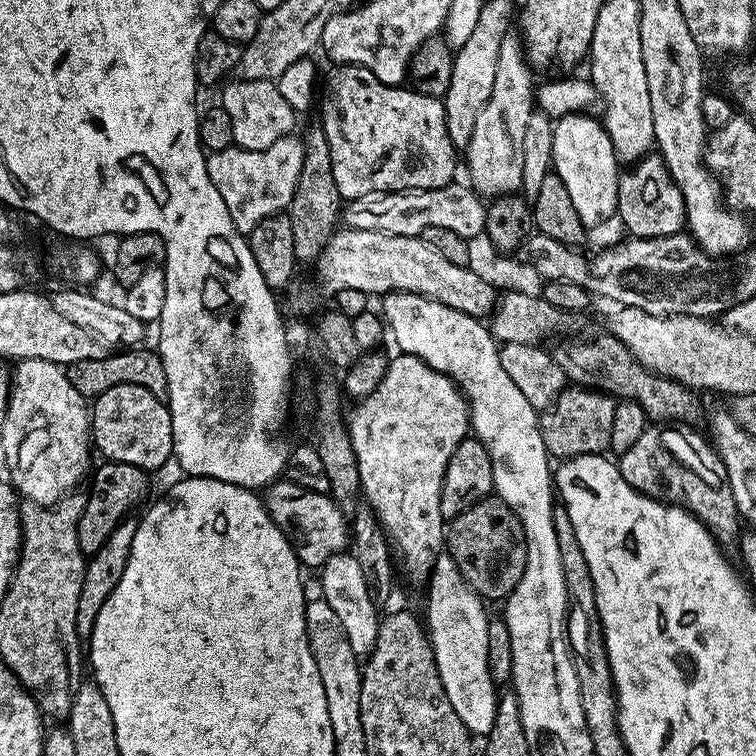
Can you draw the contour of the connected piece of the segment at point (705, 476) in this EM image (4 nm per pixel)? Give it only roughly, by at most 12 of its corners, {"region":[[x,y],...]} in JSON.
{"region":[[649,426],[619,453],[643,496],[735,545],[726,466],[696,430]]}

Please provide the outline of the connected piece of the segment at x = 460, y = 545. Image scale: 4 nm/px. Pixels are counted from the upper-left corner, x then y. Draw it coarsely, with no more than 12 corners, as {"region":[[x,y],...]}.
{"region":[[497,496],[450,522],[446,548],[485,601],[526,566],[521,520]]}

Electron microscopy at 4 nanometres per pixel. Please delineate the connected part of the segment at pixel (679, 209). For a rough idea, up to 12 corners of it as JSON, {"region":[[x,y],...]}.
{"region":[[659,154],[621,171],[616,216],[649,240],[686,228],[682,190]]}

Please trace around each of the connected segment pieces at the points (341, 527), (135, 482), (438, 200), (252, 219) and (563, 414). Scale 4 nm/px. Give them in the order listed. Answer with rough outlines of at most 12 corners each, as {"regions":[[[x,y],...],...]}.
{"regions":[[[287,478],[263,493],[274,526],[305,569],[350,544],[331,495]],[[113,460],[91,473],[78,522],[85,557],[145,503],[149,473]],[[467,183],[366,194],[343,205],[349,228],[469,238],[488,210]],[[304,141],[208,156],[239,232],[292,205]],[[565,387],[539,413],[549,457],[603,453],[616,400]]]}

